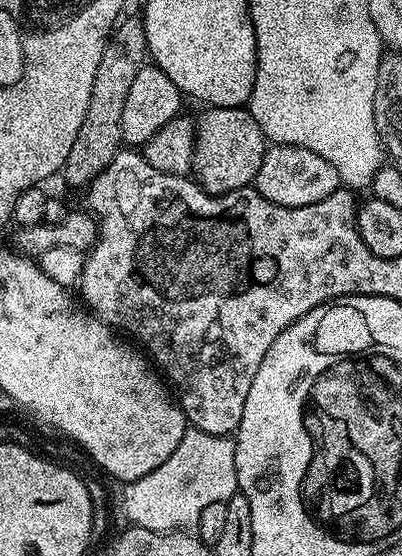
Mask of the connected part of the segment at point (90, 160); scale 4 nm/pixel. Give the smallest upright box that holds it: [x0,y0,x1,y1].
[61,16,149,185]

